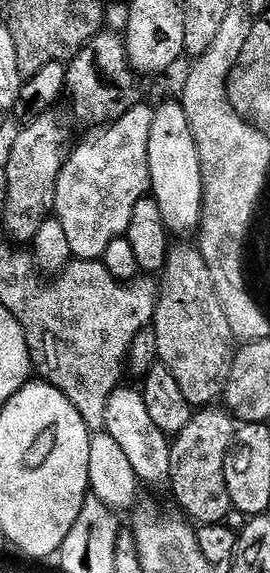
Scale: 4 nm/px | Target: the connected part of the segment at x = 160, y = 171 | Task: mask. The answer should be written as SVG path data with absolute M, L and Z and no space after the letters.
M177 99L153 105L151 126L148 128L147 166L150 179L148 192L160 206L160 214L164 218L167 229L179 228L182 232L188 231L189 228L190 231L197 229L198 219L202 217L200 158L196 154L196 142L192 138L192 130L188 130L188 118Z

